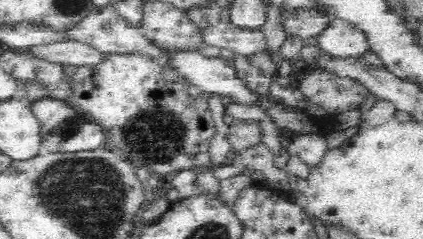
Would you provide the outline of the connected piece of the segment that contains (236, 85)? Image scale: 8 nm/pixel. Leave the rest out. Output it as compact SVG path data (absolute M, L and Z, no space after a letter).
M170 50L167 66L178 69L188 81L209 95L230 96L232 103L244 106L260 104L260 93L240 80L232 63L220 56L205 57L198 51Z

